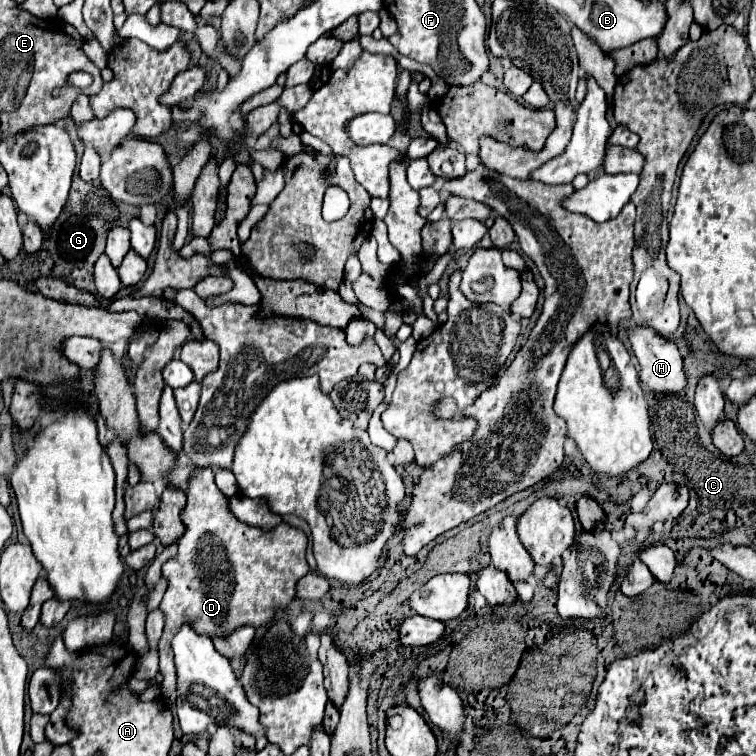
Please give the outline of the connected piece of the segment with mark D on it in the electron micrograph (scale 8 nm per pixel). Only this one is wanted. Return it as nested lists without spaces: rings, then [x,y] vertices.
[[[211,466],[193,468],[189,476],[189,486],[187,486],[187,504],[181,510],[181,522],[185,526],[185,532],[177,540],[179,550],[171,560],[163,564],[163,574],[169,580],[169,586],[159,604],[159,608],[165,612],[165,628],[163,628],[163,636],[159,640],[157,652],[159,652],[159,670],[165,676],[161,684],[163,698],[169,704],[173,704],[177,694],[173,650],[169,650],[169,642],[173,634],[177,634],[177,630],[181,628],[181,622],[189,622],[193,630],[197,630],[199,634],[209,634],[209,636],[225,634],[225,630],[235,630],[237,626],[243,626],[243,624],[265,626],[275,618],[279,610],[283,610],[295,598],[297,580],[309,572],[309,564],[305,560],[305,548],[309,538],[299,528],[289,526],[285,522],[273,526],[271,530],[237,522],[237,518],[233,518],[229,510],[225,510],[225,496],[221,494],[221,490],[217,490],[213,482]]]

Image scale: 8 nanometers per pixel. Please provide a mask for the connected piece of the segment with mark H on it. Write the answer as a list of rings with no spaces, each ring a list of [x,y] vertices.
[[[631,326],[631,328],[627,328],[627,334],[629,334],[633,354],[641,366],[639,376],[647,388],[651,388],[655,392],[679,392],[685,388],[687,380],[683,374],[683,358],[681,358],[677,344],[673,340],[663,338],[661,334],[657,334],[649,326]]]

